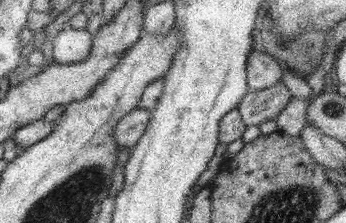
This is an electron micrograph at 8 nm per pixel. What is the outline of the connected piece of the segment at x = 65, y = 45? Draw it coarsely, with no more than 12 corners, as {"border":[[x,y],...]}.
{"border":[[66,26],[51,40],[53,62],[85,61],[92,46],[86,29]]}

